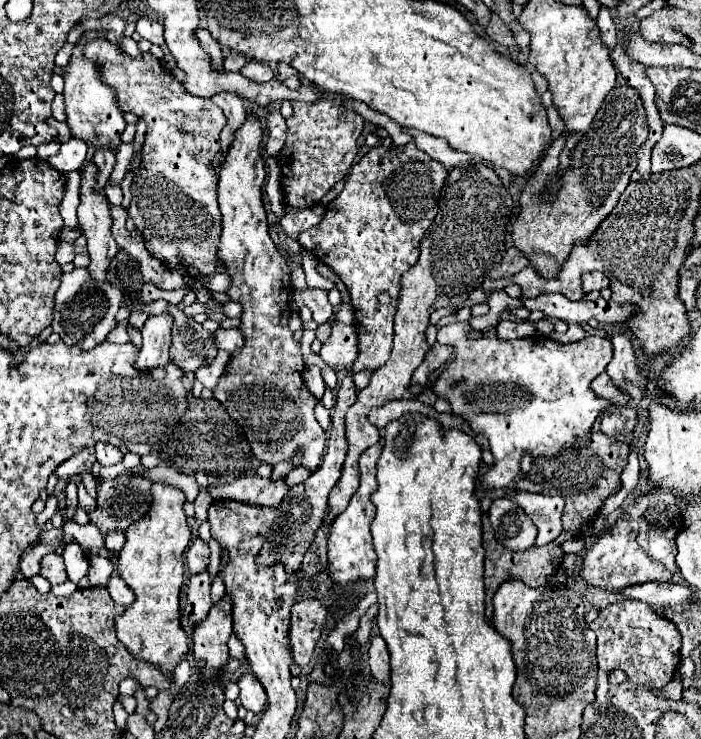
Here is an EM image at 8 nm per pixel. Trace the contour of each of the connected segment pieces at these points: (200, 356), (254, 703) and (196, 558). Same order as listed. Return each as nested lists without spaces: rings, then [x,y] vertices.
[[[169,306],[167,314],[173,316],[171,362],[175,362],[183,372],[193,372],[205,362],[205,358],[215,358],[217,348],[213,332],[207,332],[201,324],[187,318],[177,306]]]
[[[245,672],[239,680],[237,680],[239,688],[241,688],[241,694],[239,694],[239,700],[241,704],[255,712],[255,714],[261,714],[263,708],[265,708],[265,700],[267,700],[267,694],[263,690],[263,686],[259,684],[259,680],[251,674],[251,672]]]
[[[199,536],[191,540],[191,546],[187,550],[187,564],[191,574],[197,574],[209,566],[209,546]]]

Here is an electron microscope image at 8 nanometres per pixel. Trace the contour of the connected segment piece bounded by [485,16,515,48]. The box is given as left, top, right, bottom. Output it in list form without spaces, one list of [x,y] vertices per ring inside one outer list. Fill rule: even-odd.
[[[497,16],[491,18],[487,30],[485,30],[487,38],[491,38],[493,42],[505,46],[505,48],[515,48],[515,40],[513,40],[513,34],[509,32],[509,28],[505,24],[501,24],[501,20]]]

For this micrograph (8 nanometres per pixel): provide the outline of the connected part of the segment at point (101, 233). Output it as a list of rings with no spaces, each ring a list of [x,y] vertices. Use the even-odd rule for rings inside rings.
[[[89,164],[83,172],[83,178],[81,178],[81,204],[77,208],[77,218],[79,218],[79,224],[81,224],[81,230],[83,230],[83,236],[87,238],[87,250],[89,250],[89,258],[91,258],[91,264],[87,266],[89,274],[93,276],[93,282],[101,284],[105,280],[105,274],[107,274],[107,266],[111,262],[111,258],[117,254],[117,242],[113,240],[111,236],[111,216],[109,216],[109,202],[105,198],[103,192],[95,192],[93,190],[93,184],[95,184],[95,164]]]

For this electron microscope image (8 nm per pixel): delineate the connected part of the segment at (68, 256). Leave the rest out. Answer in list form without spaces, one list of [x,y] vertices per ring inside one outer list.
[[[59,242],[57,254],[55,254],[55,260],[59,262],[59,266],[63,266],[63,264],[67,264],[67,262],[73,262],[73,258],[75,258],[73,244],[69,244],[69,242]]]

